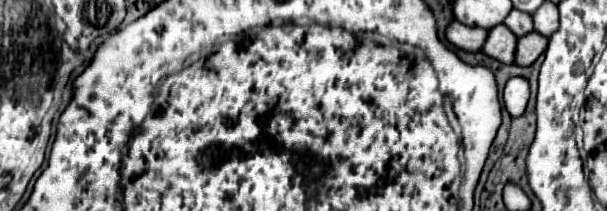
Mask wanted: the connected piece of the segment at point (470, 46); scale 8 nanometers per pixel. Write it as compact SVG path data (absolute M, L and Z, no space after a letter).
M456 20L446 30L446 38L454 46L458 46L458 48L462 48L466 52L480 52L482 46L484 46L484 42L486 42L486 34L488 34L486 28L464 26L464 24L456 22Z

